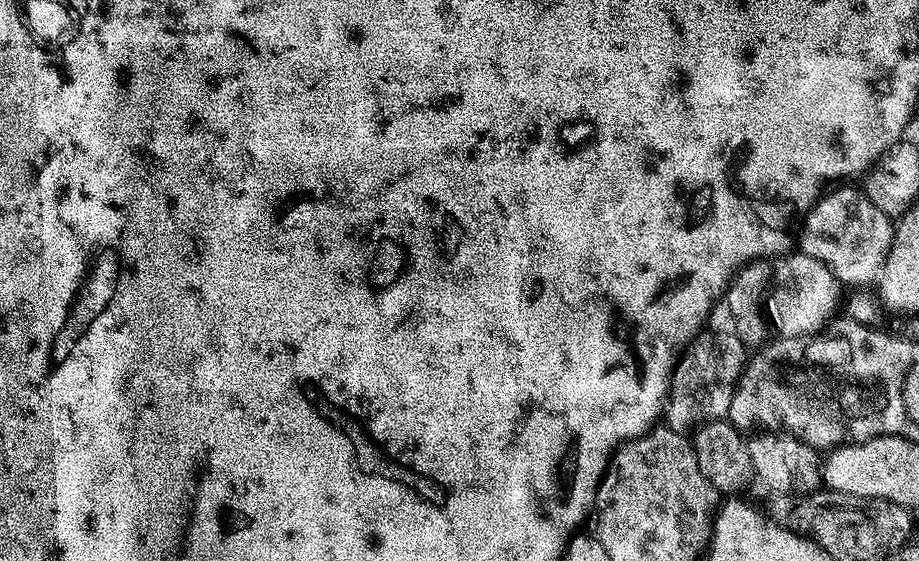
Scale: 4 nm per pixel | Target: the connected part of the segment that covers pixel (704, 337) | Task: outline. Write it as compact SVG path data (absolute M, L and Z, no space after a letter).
M701 331L699 336L680 353L680 359L676 361L676 367L672 370L672 381L668 384L668 398L664 402L662 413L663 423L675 432L691 433L701 422L710 420L722 420L727 417L732 401L732 390L744 371L746 363L746 345L735 331L708 332Z

